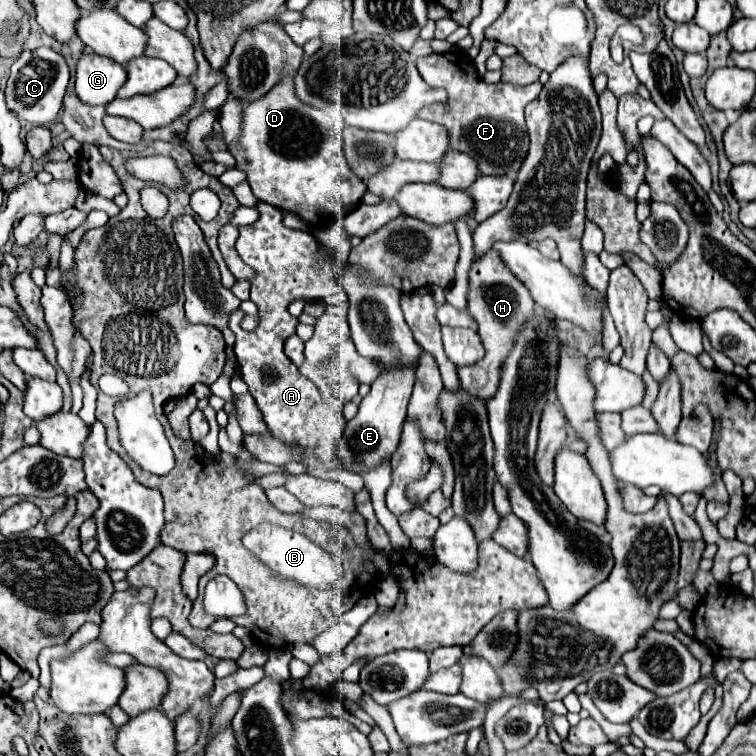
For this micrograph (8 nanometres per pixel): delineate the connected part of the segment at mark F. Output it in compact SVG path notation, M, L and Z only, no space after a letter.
M453 50L445 54L431 52L415 60L419 74L431 86L445 88L449 94L449 104L433 104L419 112L419 118L437 122L449 130L451 148L469 154L481 174L511 174L519 172L527 150L529 134L525 126L525 106L533 102L541 92L541 82L527 86L497 82L487 84L479 78L471 56L465 50Z

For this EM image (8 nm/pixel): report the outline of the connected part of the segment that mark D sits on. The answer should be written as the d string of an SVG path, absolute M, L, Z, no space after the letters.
M283 76L265 96L243 108L239 138L229 146L237 168L247 174L253 194L267 204L297 212L311 224L345 218L361 204L365 182L347 166L343 154L343 120L337 132L323 126L325 114L295 96L295 76Z

